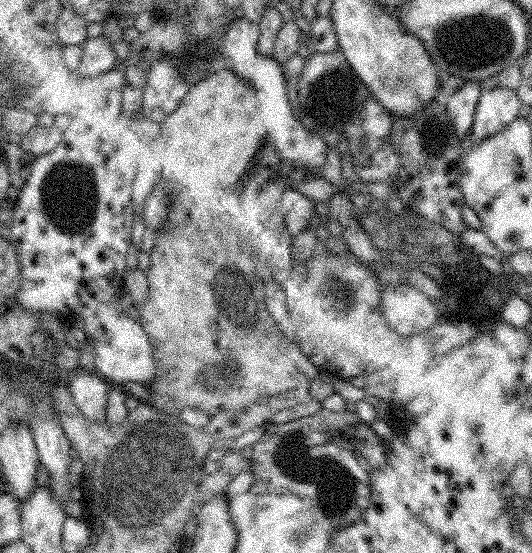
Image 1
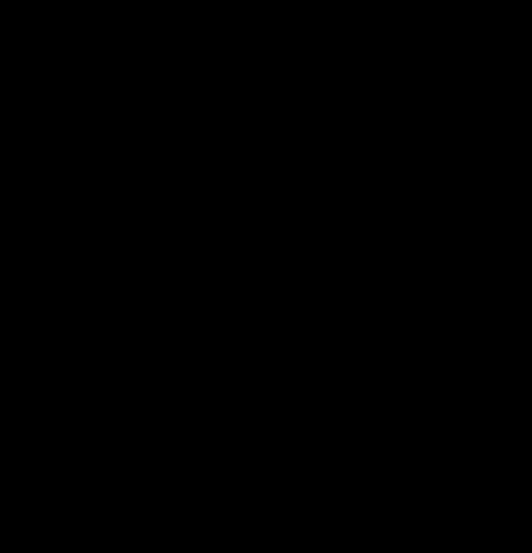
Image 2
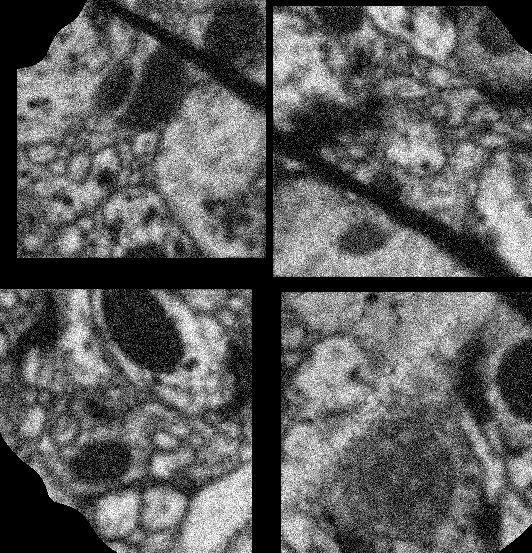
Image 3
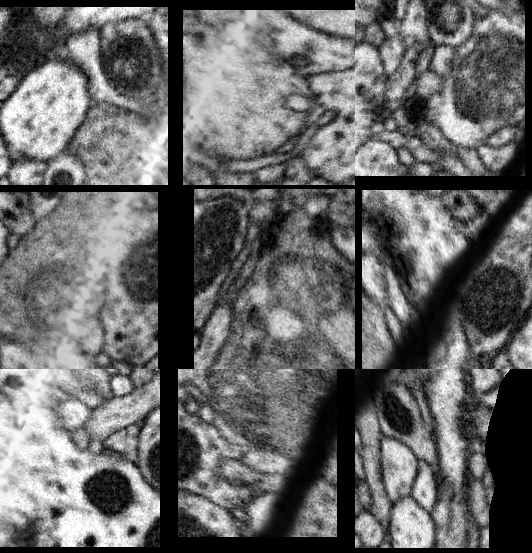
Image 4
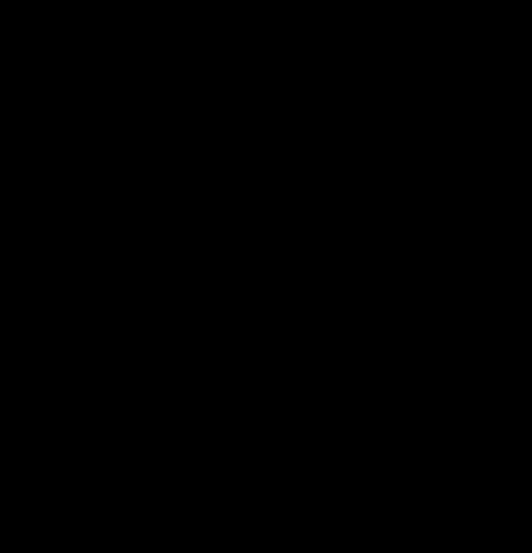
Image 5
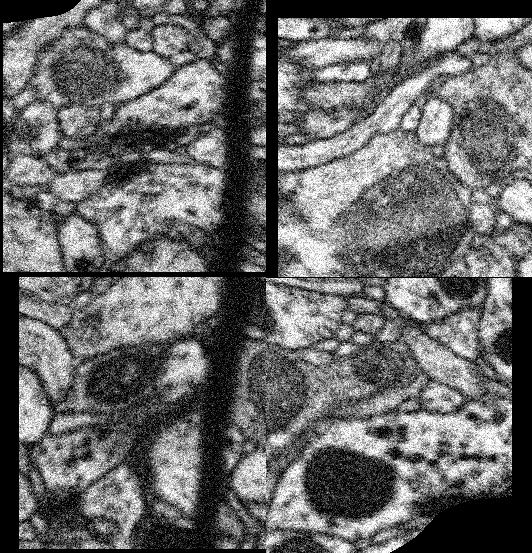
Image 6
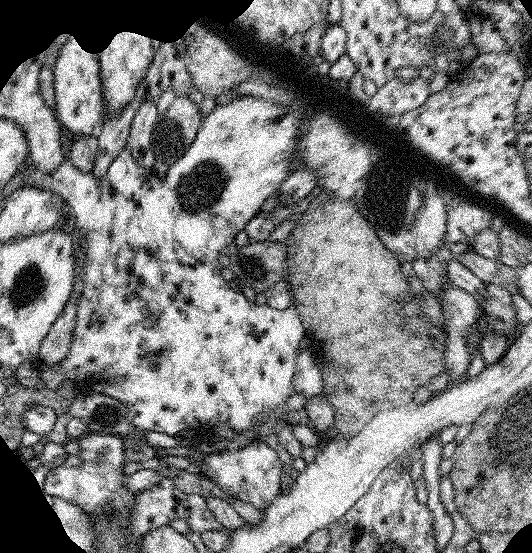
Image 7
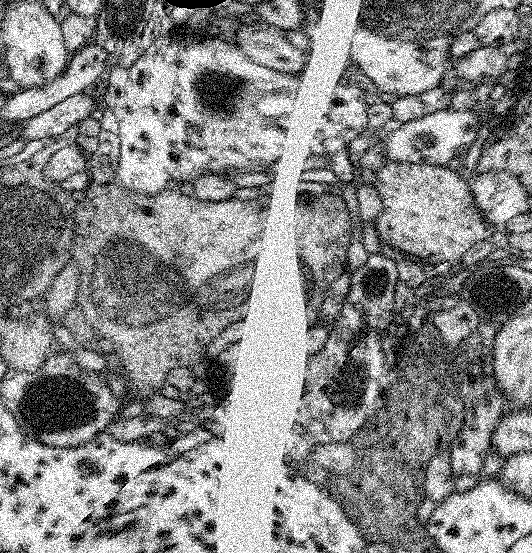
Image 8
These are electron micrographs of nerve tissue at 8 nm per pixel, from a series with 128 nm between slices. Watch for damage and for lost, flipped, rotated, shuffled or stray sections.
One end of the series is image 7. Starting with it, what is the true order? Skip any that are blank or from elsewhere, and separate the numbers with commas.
7, 3, 1, 8, 4, 6

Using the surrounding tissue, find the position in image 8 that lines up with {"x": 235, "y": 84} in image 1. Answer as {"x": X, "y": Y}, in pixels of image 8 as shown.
{"x": 453, "y": 205}

